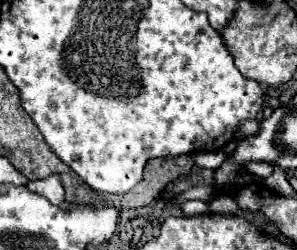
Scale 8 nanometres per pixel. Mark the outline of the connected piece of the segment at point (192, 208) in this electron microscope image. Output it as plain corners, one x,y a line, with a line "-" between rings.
184,201
178,205
180,211
184,213
184,217
194,217
194,215
208,215
210,209
206,203
202,201

